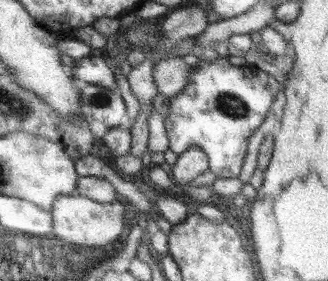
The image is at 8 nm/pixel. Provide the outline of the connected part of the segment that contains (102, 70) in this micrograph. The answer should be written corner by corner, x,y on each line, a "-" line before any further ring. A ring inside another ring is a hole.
90,55
88,58
77,60
70,71
76,80
83,80
88,84
104,88
116,89
114,71
106,65
102,57

